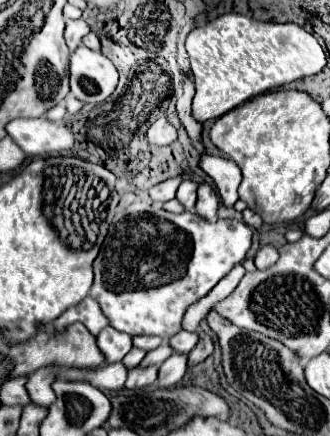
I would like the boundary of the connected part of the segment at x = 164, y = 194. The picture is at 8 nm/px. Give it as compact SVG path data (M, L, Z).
M183 178L165 180L165 182L157 184L157 186L153 186L153 188L149 190L149 196L151 196L155 202L161 202L161 204L163 204L163 202L169 202L169 200L175 198L175 192L177 192L181 180L183 180Z

